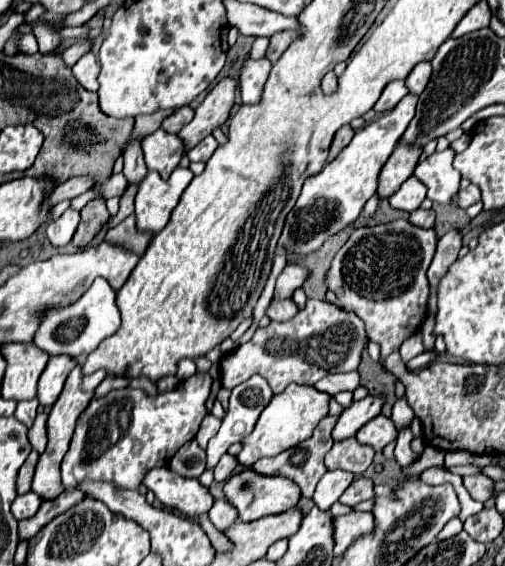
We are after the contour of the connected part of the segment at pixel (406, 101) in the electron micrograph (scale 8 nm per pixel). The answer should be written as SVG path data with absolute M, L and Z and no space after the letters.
M407 93L395 105L395 109L381 115L379 119L365 125L363 129L359 129L355 137L351 139L351 143L331 163L327 163L321 173L305 179L303 191L295 207L289 211L281 239L279 239L279 247L285 249L285 253L289 255L315 253L331 235L339 233L341 229L345 229L359 217L367 199L375 195L377 175L383 163L393 153L409 121L413 119L415 105L417 105L417 95Z

